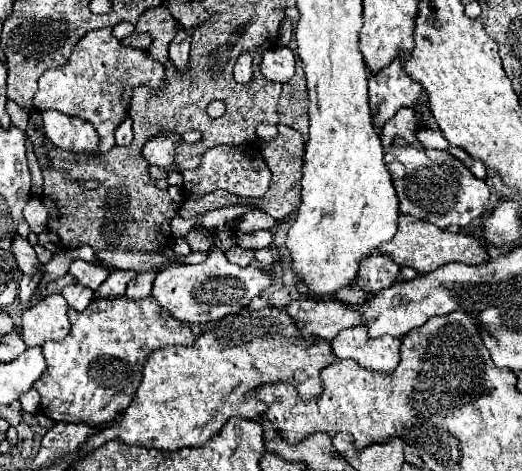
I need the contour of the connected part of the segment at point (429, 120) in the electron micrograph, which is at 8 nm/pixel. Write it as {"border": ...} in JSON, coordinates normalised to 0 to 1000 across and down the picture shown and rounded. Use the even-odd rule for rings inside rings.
{"border":[[[755,125],[739,146],[728,146],[720,159],[709,159],[705,202],[720,270],[732,270],[743,253],[751,253],[766,227],[797,227],[812,265],[839,265],[816,219],[816,193],[808,193],[801,172],[778,159],[766,125]]]}

